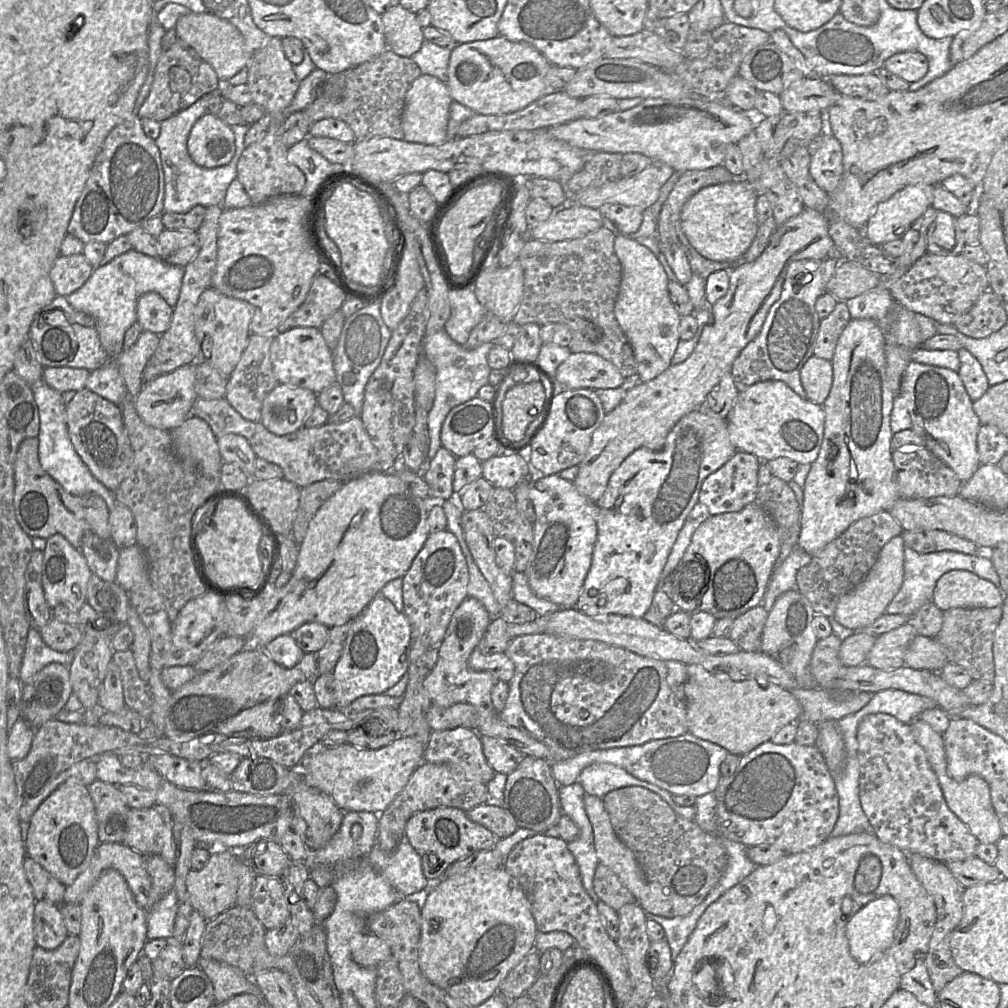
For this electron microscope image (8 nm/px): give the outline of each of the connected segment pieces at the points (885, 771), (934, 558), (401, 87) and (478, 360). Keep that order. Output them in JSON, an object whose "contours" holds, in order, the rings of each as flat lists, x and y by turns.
{"contours":[[[888,714,868,715,858,726,857,742,860,802,872,833,882,843,943,863,975,857,979,842,947,806,910,724]],[[905,546,903,582,897,594,888,604,885,614,902,614,911,617,923,604,931,601,938,579,951,570,967,570,983,579,989,580,1000,588,1000,578,987,555,987,551,981,551,975,555,951,550,918,553]],[[386,49,373,59,345,72,345,95,340,101,330,101,323,97,307,106,304,113,311,125,326,118,340,119,352,129,355,140,370,139,375,136,404,140,401,125,402,111,407,90,422,73,411,57,402,57,391,49]],[[444,329,430,336,425,336,424,331,422,355,431,362,436,371,435,396,427,417,429,448,426,461,433,459,442,446,440,431,449,411,455,406,477,397,479,389,489,384,488,378,491,368,488,365,487,356,493,345,494,343,489,342,468,350,463,345,453,341]]]}

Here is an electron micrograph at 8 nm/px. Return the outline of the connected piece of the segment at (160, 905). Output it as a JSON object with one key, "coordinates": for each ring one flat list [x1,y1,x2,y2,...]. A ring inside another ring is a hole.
{"coordinates":[[174,888,157,902,148,912,147,939,171,939,174,934,178,898]]}

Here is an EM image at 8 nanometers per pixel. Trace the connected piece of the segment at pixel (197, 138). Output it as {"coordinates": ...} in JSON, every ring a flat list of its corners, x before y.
{"coordinates":[[207,112,199,118,190,132,188,152,192,160,204,168,228,164,236,152,231,126]]}

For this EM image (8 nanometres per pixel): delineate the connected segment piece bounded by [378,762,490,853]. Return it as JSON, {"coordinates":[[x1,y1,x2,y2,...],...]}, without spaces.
{"coordinates":[[422,762,409,778,402,791,379,816,378,845,388,853,394,852,405,836,409,818,422,811,454,807,468,812,484,804,489,797,487,784,470,779,459,767]]}

